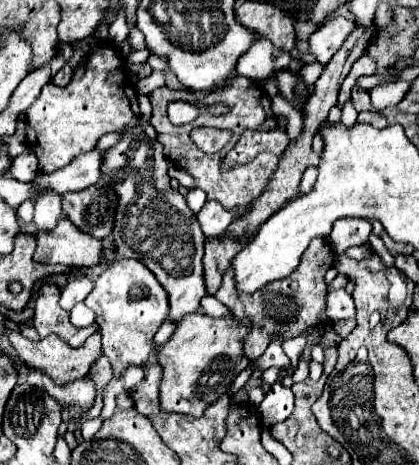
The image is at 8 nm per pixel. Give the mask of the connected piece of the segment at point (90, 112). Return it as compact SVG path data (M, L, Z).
M99 47L83 59L83 63L75 69L73 81L67 87L57 87L53 83L47 83L41 89L37 101L31 105L31 109L27 109L27 143L29 149L33 149L33 153L39 159L41 173L53 173L69 165L77 155L91 151L105 133L113 133L113 131L121 133L127 125L131 125L131 121L135 121L135 117L139 117L139 105L135 99L137 91L129 81L125 67L121 63L125 61L119 59L113 47Z

